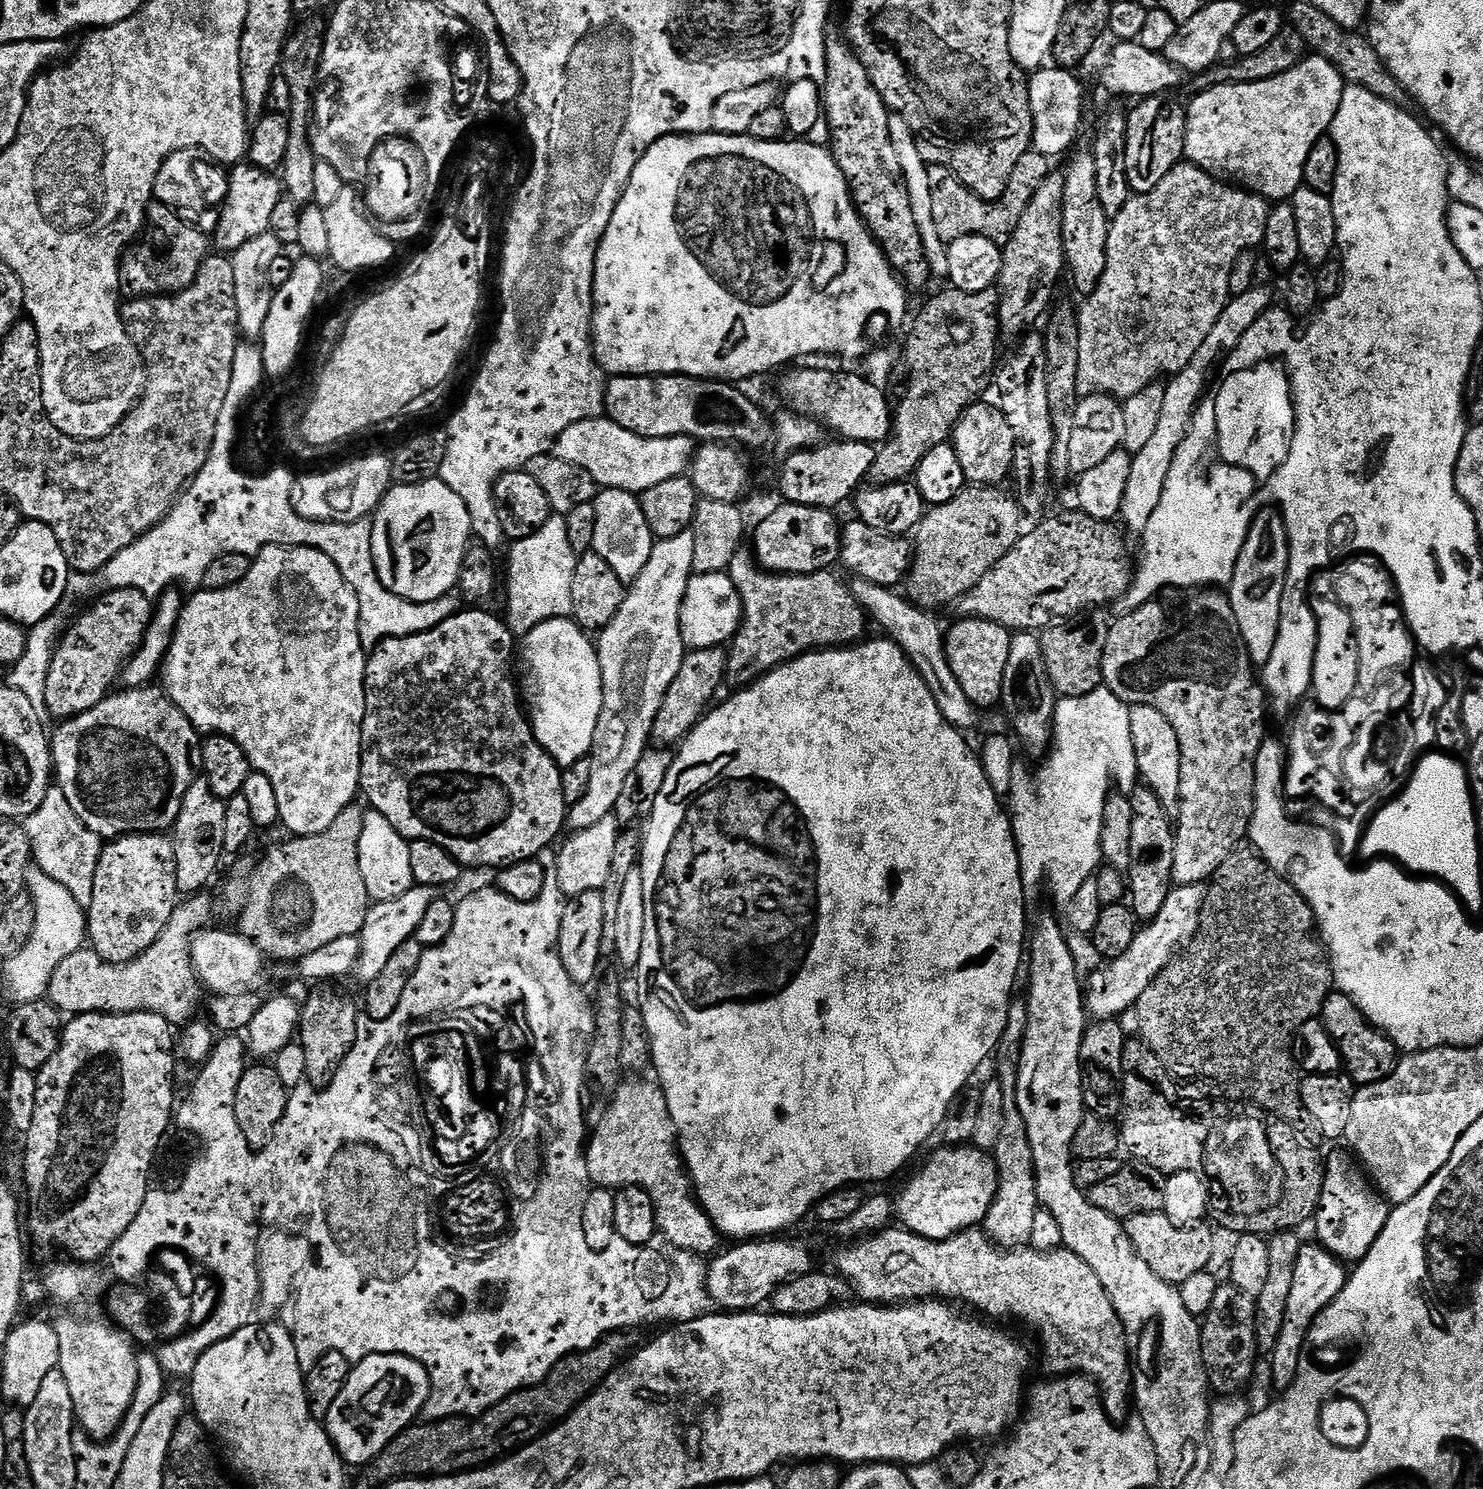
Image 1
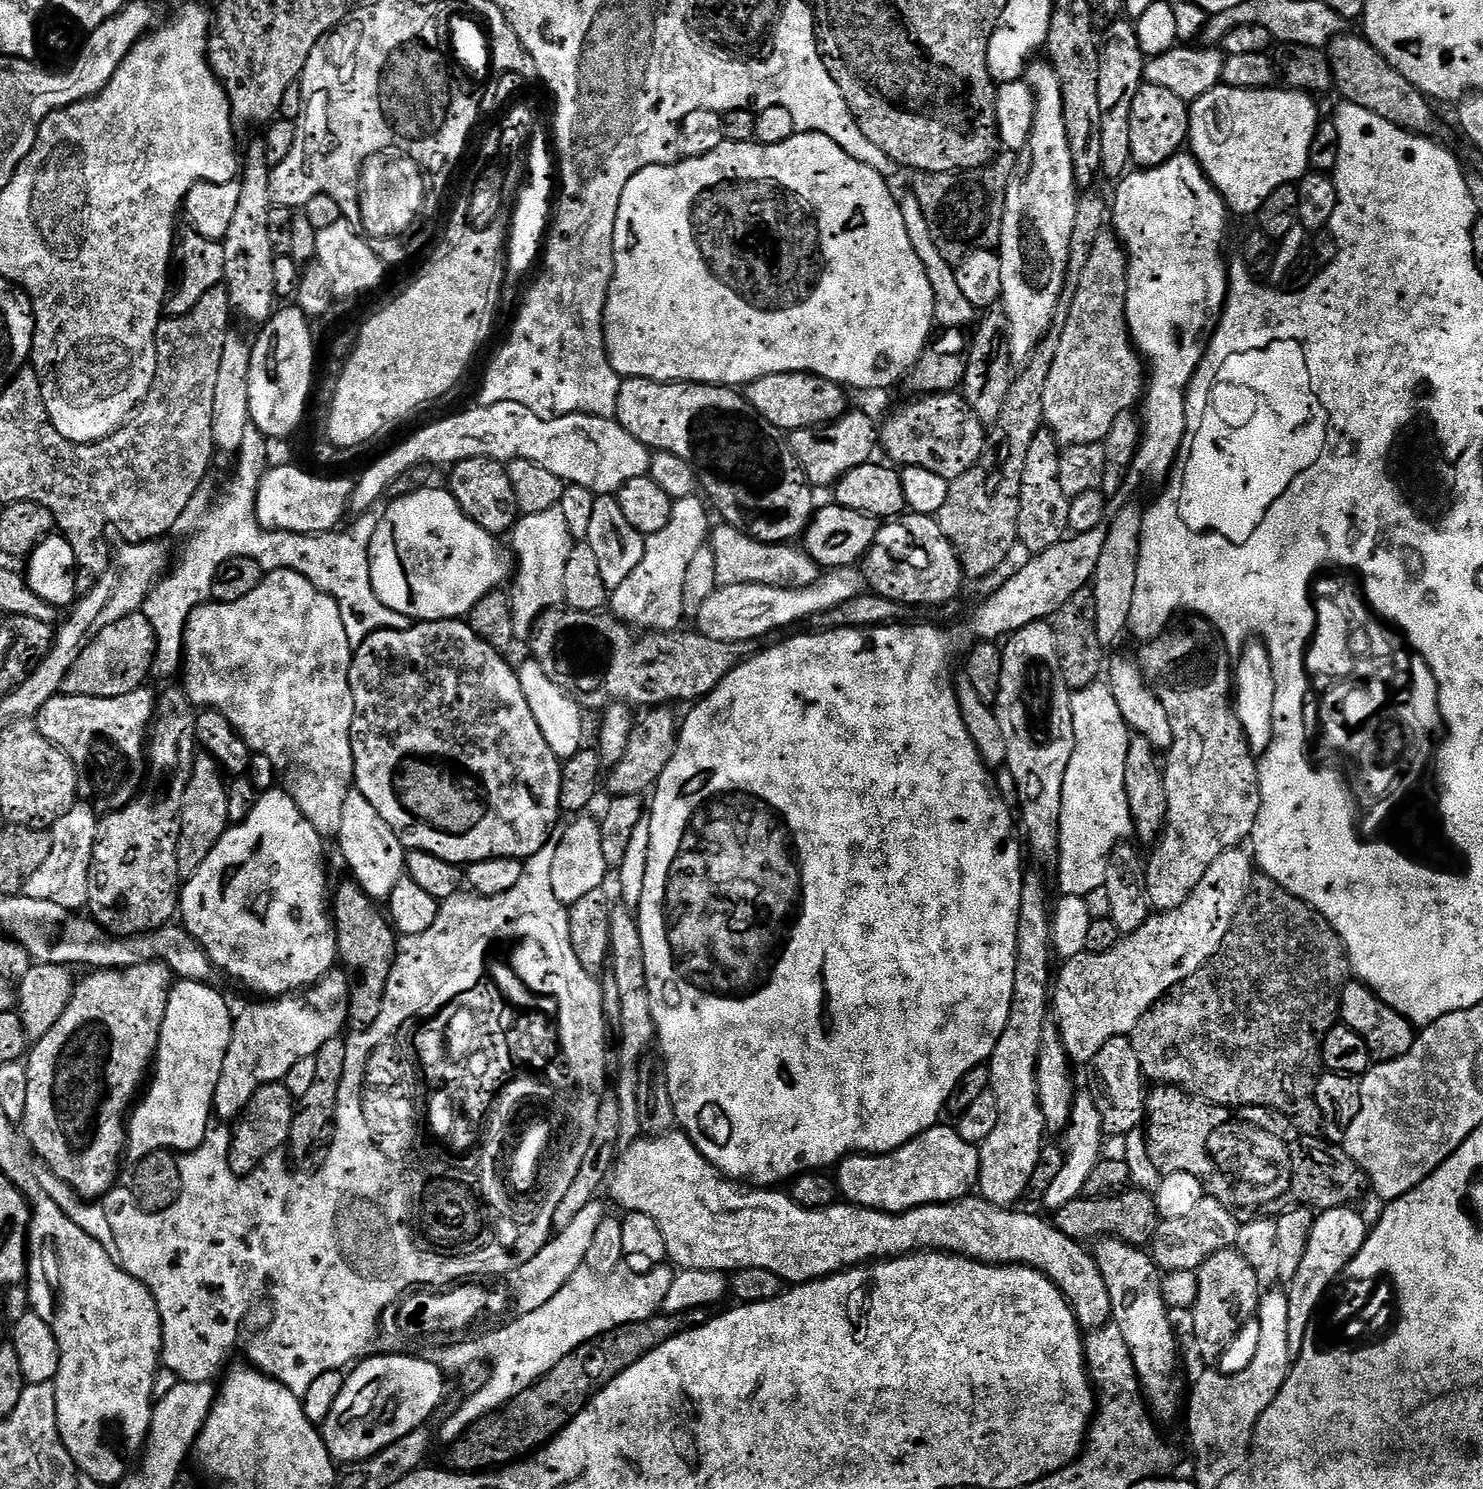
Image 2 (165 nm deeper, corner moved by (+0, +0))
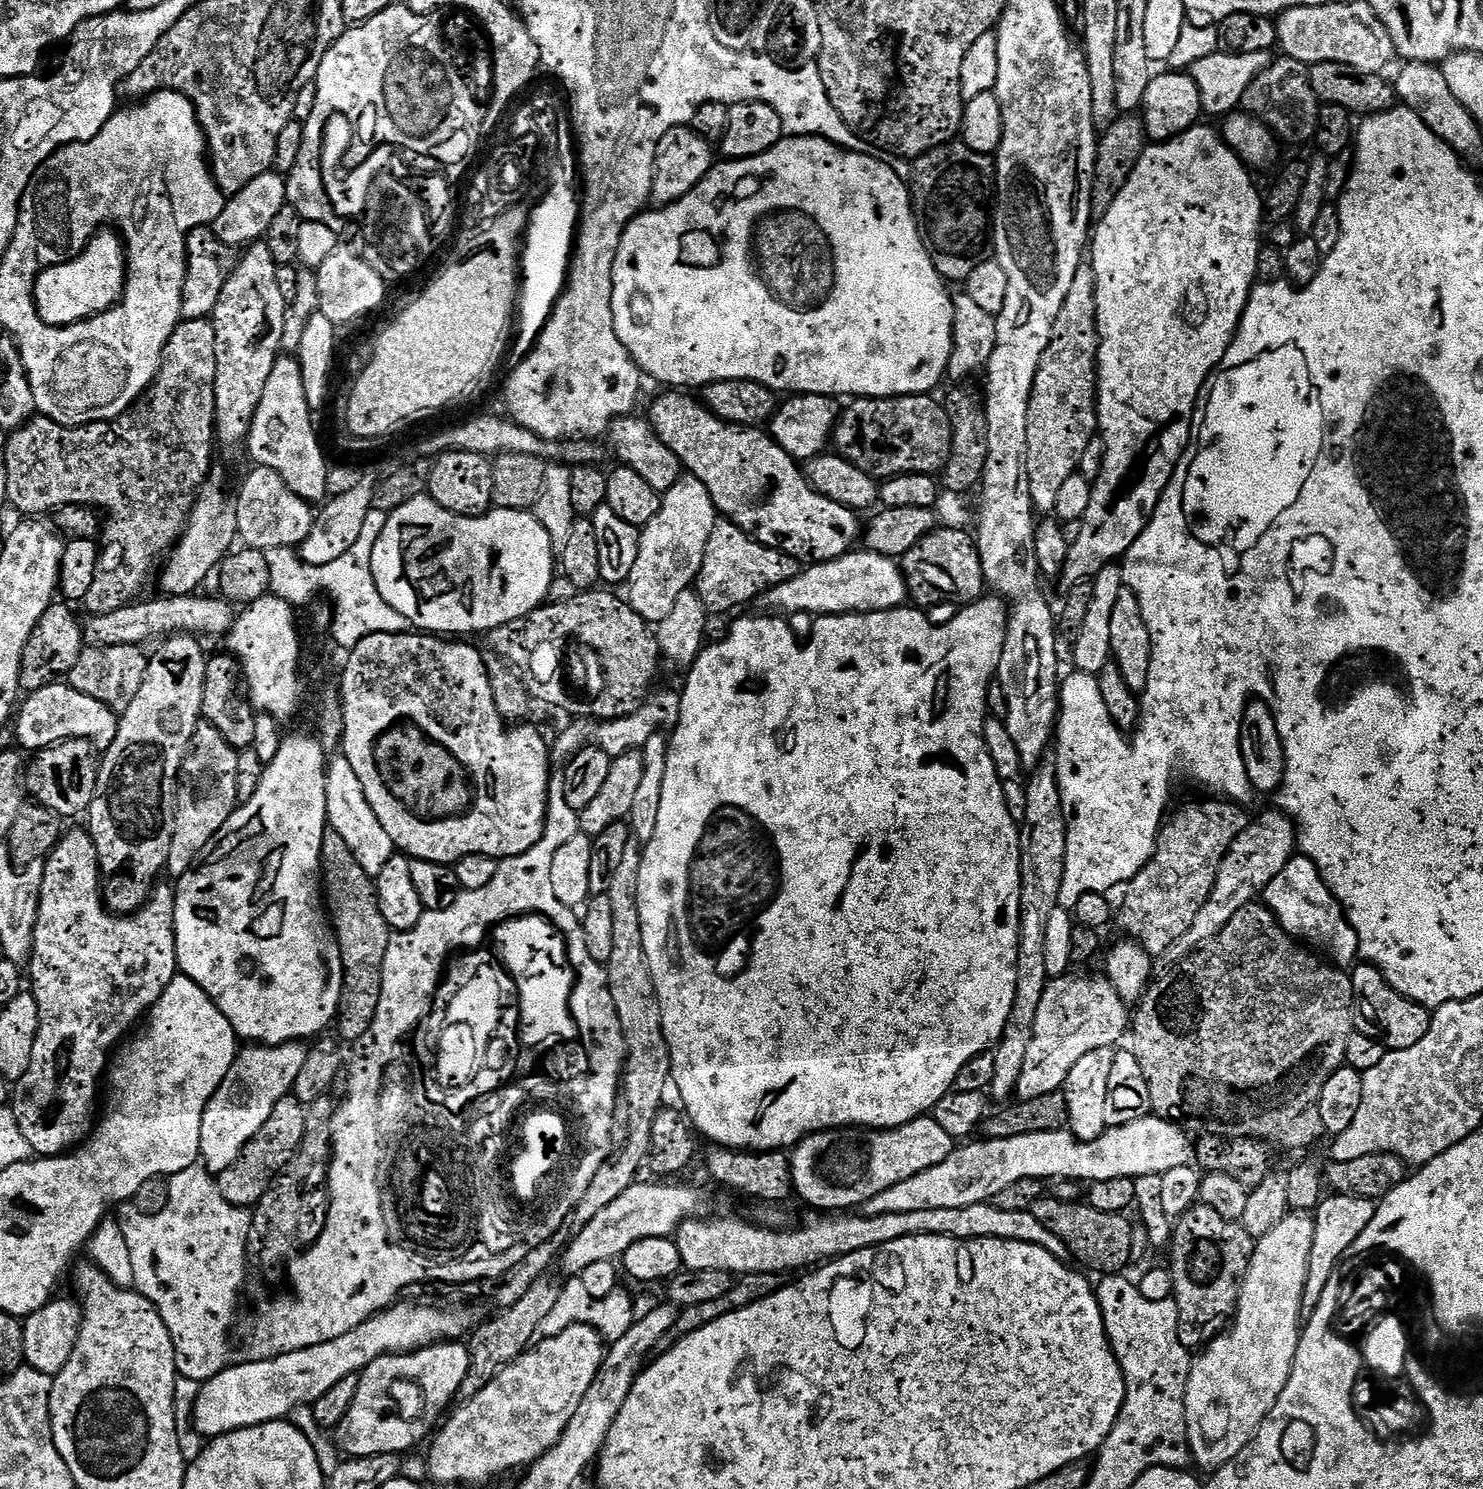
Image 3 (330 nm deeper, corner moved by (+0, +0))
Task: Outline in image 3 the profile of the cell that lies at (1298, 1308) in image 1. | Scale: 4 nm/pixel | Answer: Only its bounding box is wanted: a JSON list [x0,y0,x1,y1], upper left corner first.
[1300,1195,1376,1318]

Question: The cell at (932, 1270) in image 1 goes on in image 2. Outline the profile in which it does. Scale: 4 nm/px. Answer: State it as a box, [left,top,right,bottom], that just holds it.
[610,1130,1112,1330]

